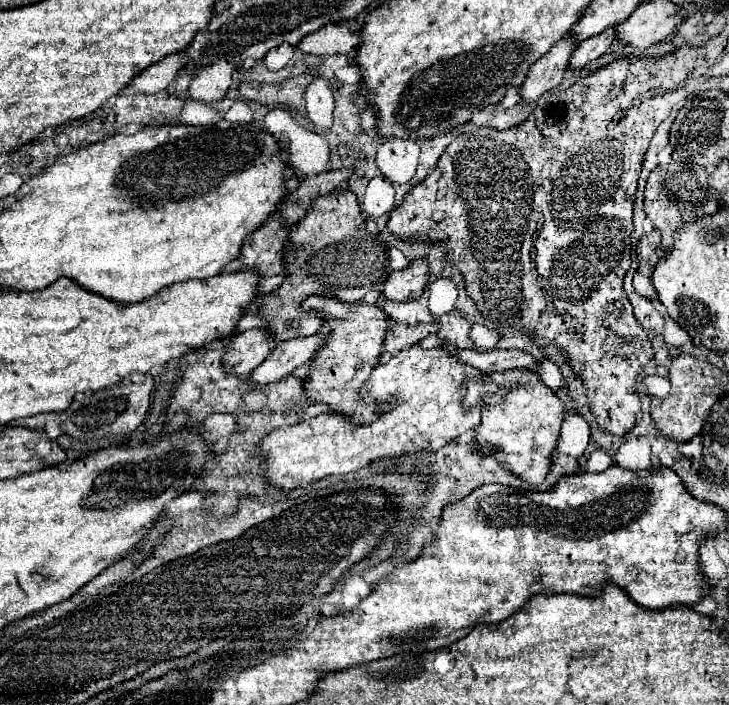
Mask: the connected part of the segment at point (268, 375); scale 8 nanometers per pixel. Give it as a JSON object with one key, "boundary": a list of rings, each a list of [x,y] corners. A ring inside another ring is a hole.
{"boundary":[[[321,335],[281,341],[273,347],[269,357],[247,379],[261,387],[269,385],[269,383],[277,383],[277,381],[285,379],[287,375],[291,375],[291,371],[295,371],[303,363],[311,361],[311,357],[315,355],[315,349],[319,349],[319,345],[323,345]]]}

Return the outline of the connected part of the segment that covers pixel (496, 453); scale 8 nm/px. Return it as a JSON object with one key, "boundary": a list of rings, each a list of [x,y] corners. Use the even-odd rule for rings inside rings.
{"boundary":[[[513,371],[487,373],[483,381],[479,383],[467,383],[467,393],[463,397],[463,407],[481,407],[481,423],[475,429],[475,443],[477,451],[483,455],[495,457],[501,465],[507,465],[507,469],[517,475],[519,479],[539,485],[549,467],[551,467],[551,453],[555,449],[559,429],[565,417],[565,405],[563,401],[545,387],[537,373],[531,371]],[[507,387],[509,392],[503,395],[503,399],[495,405],[483,403],[483,397],[494,392],[495,389]]]}

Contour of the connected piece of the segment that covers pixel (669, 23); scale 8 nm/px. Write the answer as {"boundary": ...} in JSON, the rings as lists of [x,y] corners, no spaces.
{"boundary":[[[669,1],[641,3],[629,19],[615,27],[615,41],[635,49],[647,49],[675,31],[677,11],[681,9]]]}

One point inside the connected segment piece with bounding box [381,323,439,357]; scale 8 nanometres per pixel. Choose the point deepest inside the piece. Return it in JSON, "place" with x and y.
{"place":[398,337]}

